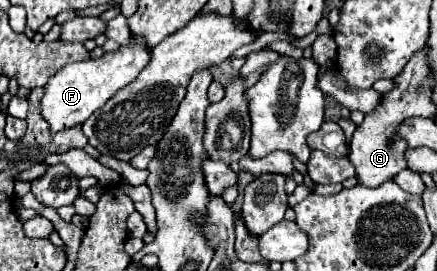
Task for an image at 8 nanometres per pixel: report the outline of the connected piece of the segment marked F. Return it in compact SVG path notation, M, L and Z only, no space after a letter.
M131 36L131 40L115 52L105 52L101 58L73 62L63 66L47 84L45 96L41 98L43 118L49 122L51 130L63 130L75 124L83 124L95 110L99 110L117 90L125 88L139 76L139 72L147 66L151 56L151 46L143 40L143 36Z

